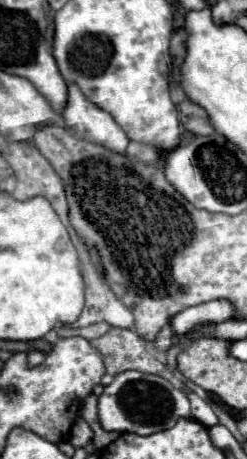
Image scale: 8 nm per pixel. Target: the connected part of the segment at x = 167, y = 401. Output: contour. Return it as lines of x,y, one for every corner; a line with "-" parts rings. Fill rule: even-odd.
135,370
121,372
109,386
105,386
103,394
99,396
99,422
105,430
149,436
173,428
179,418
191,418
187,394
155,374

